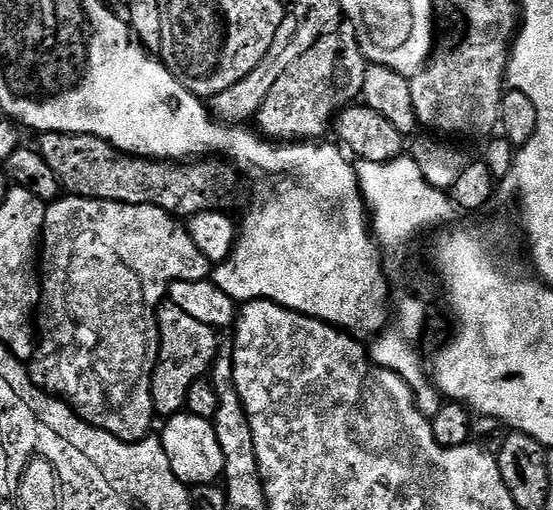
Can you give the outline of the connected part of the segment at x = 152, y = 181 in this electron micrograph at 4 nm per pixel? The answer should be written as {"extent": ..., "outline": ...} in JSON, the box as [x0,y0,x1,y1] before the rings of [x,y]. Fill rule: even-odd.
{"extent":[37,133,238,219],"outline":[[[43,133],[37,140],[38,154],[42,156],[44,163],[48,163],[48,167],[52,167],[56,179],[71,197],[160,207],[160,211],[173,213],[179,219],[189,219],[205,209],[218,209],[221,201],[238,185],[238,177],[234,174],[235,166],[222,159],[194,159],[189,163],[179,163],[155,161],[153,157],[134,157],[91,133]]]}

